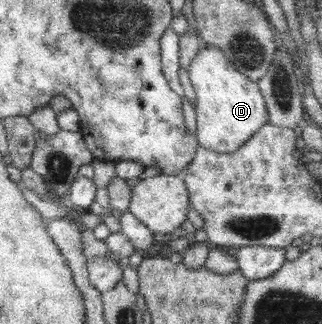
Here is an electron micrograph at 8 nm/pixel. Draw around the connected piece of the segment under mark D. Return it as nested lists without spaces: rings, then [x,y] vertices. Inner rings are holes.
[[[202,44],[188,66],[187,76],[196,100],[194,138],[202,148],[219,153],[234,152],[267,124],[268,114],[257,85],[232,68],[216,47]]]

